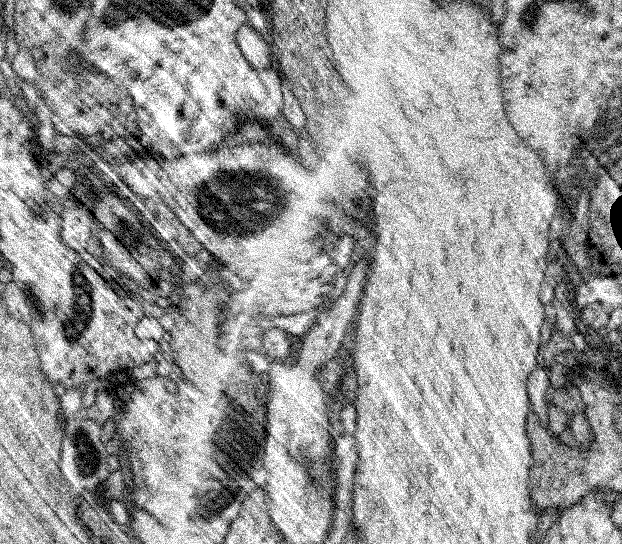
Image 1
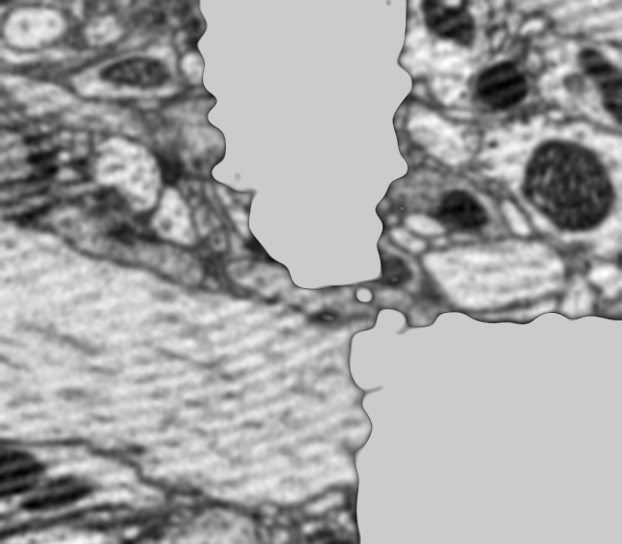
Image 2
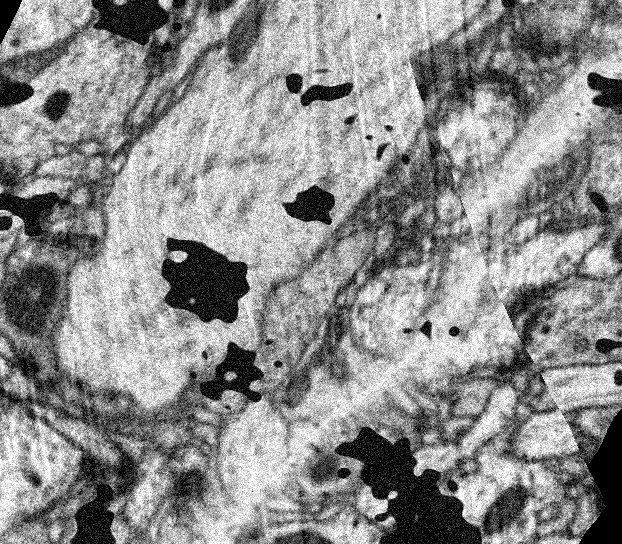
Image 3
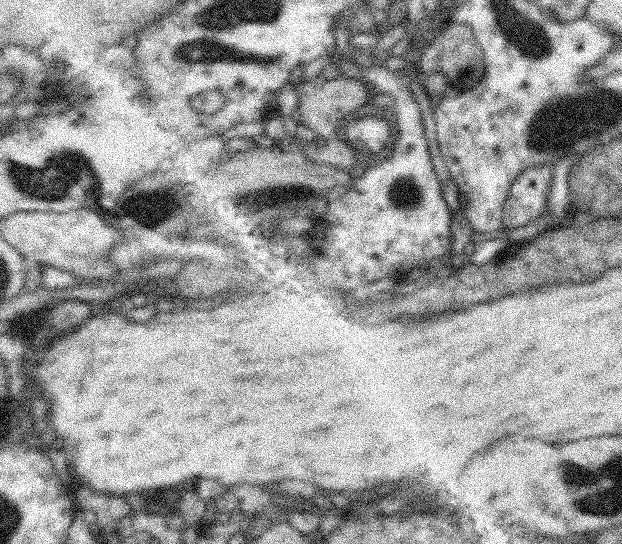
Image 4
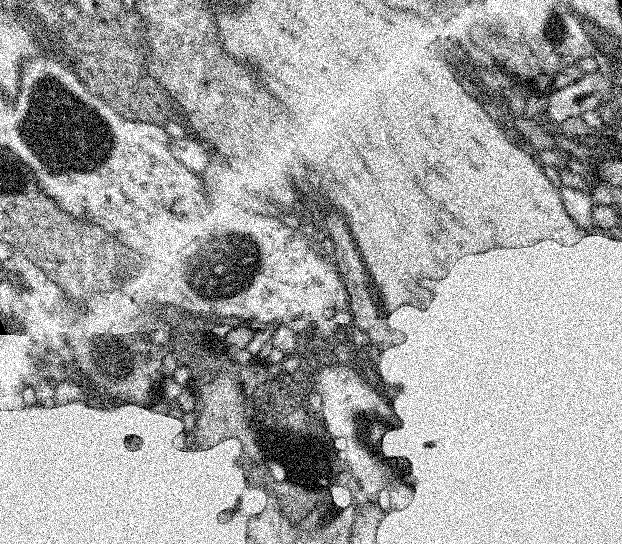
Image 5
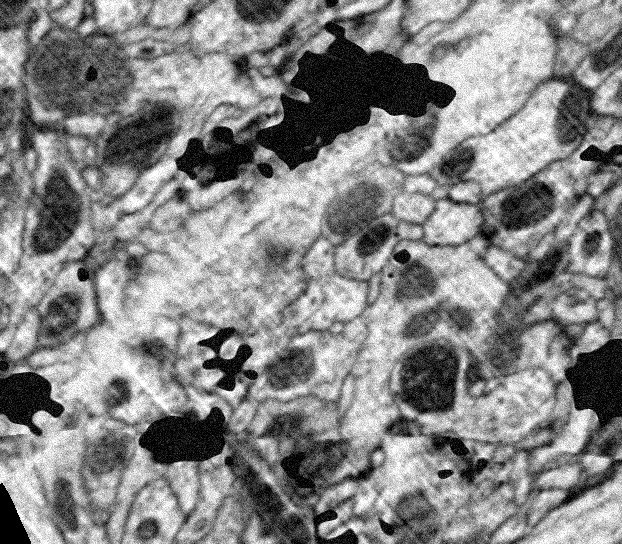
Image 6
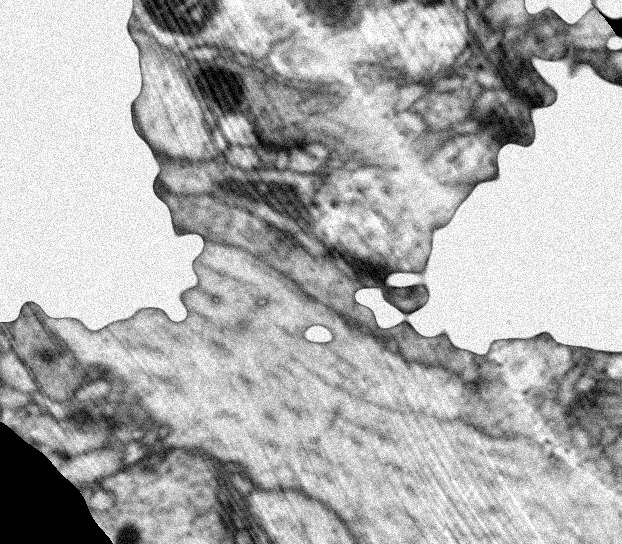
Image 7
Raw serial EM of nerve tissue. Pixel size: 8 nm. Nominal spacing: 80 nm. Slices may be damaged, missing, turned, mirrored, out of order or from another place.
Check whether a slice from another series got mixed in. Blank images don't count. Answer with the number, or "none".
6

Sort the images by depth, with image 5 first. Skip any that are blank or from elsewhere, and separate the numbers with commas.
5, 1, 4, 7, 2, 3

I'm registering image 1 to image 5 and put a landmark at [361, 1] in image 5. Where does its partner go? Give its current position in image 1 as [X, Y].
[488, 103]

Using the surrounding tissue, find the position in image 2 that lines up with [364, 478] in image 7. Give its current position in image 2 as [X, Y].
[96, 396]

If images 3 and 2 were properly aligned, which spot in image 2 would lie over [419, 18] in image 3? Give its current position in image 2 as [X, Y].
[51, 269]

